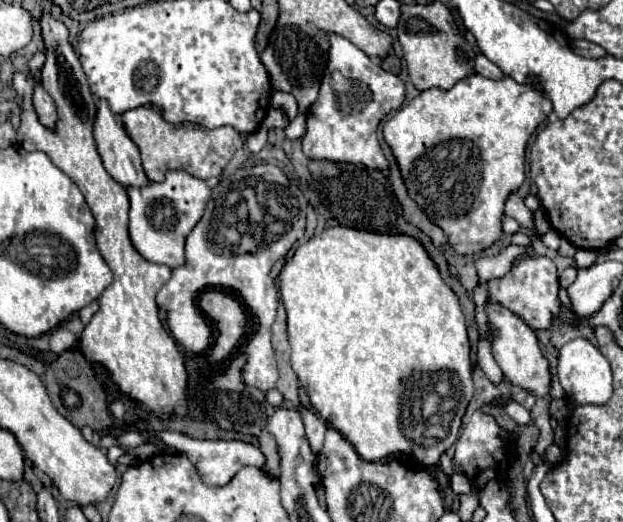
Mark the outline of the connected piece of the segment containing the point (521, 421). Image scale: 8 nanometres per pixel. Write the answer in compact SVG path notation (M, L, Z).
M509 401L509 403L505 405L505 411L507 411L507 415L509 415L517 425L529 425L529 423L531 423L529 413L525 411L525 407L521 407L521 405L515 403L515 401Z

